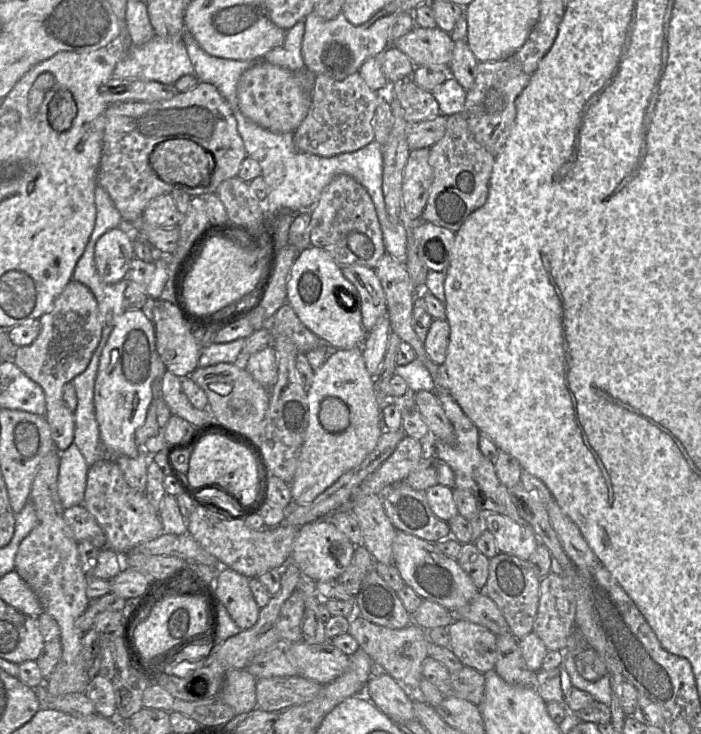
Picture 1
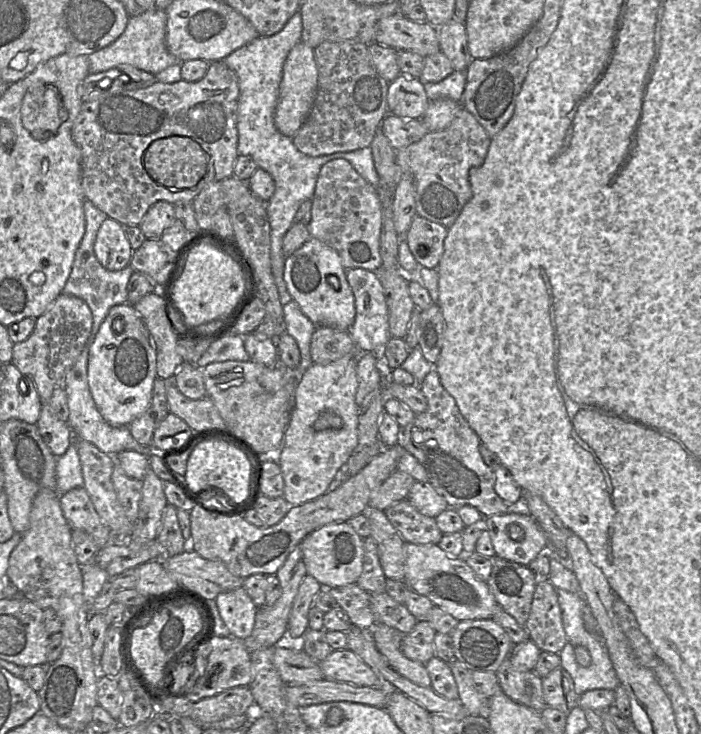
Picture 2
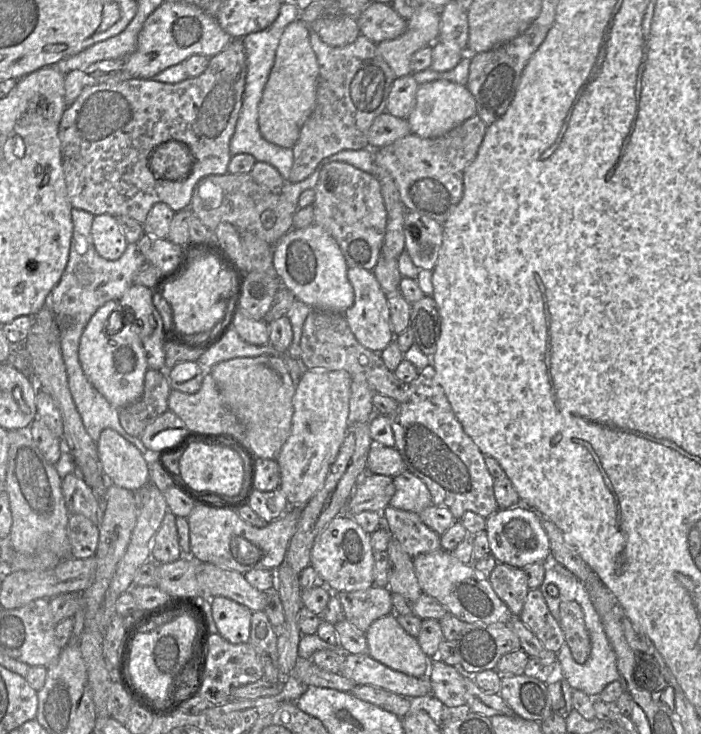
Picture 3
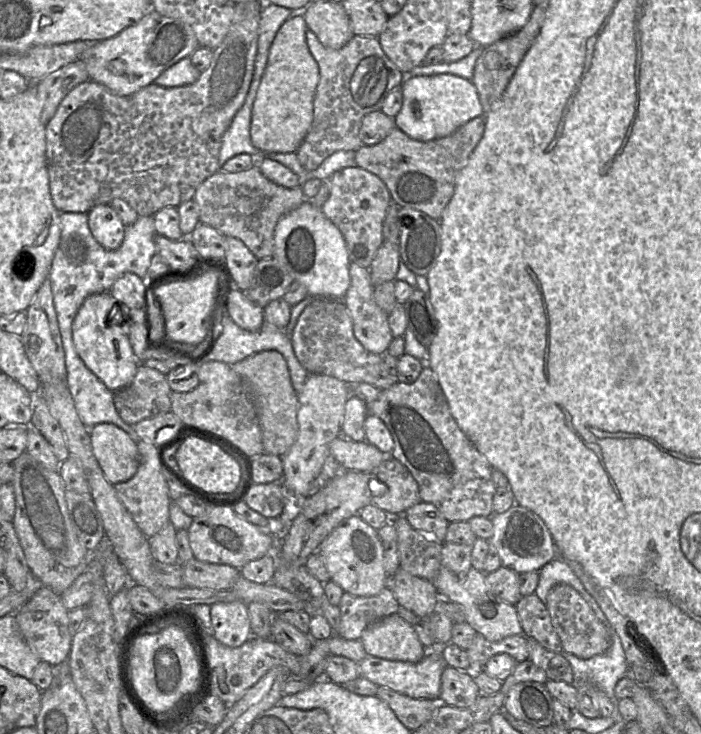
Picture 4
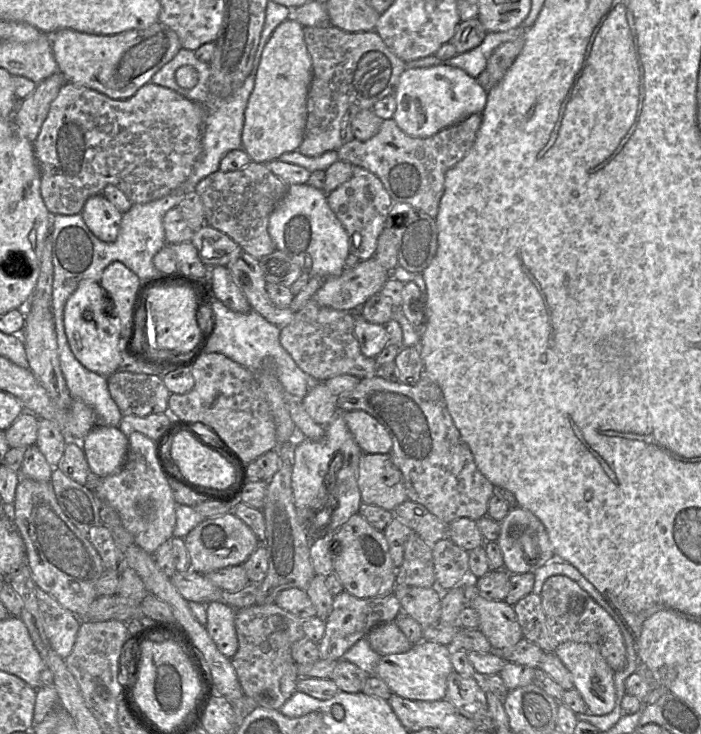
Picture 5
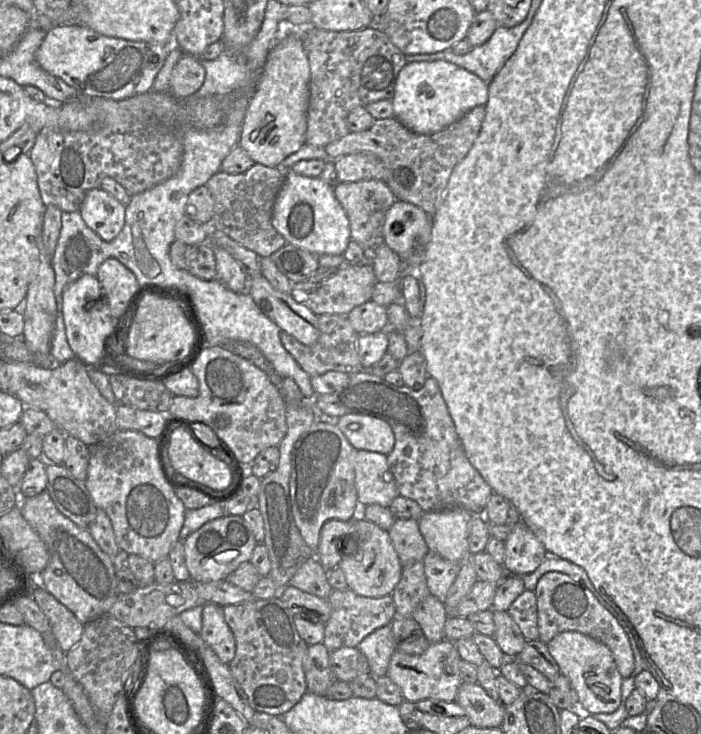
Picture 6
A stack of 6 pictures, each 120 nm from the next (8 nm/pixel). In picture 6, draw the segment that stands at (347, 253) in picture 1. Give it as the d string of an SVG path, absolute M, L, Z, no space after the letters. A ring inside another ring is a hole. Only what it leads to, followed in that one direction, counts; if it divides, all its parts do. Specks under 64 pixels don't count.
M377 179L340 182L333 190L349 219L351 239L370 254L377 245L382 243L381 226L385 213L396 200L393 192L384 181Z

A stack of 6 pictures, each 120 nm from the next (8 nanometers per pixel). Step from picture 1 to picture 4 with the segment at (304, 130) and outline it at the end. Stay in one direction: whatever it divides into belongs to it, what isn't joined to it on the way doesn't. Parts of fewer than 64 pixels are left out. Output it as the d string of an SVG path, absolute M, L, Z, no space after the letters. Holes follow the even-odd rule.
M307 29L306 42L319 67L319 82L313 101L313 121L296 154L300 164L311 171L334 152L356 151L364 145L359 137L363 117L368 113L381 111L391 90L400 86L406 75L386 56L377 37L354 35L343 47L332 49L324 46L315 33Z

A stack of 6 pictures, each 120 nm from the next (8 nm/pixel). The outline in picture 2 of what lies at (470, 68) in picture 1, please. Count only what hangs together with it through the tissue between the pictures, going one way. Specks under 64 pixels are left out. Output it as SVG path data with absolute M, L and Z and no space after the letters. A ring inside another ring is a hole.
M453 18L438 28L440 51L450 60L454 71L465 71L474 59L468 49L465 24Z

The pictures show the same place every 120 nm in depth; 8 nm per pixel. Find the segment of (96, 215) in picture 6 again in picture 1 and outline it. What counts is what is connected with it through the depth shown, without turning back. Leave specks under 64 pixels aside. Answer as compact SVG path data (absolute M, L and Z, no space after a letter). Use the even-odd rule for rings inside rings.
M119 227L104 233L96 243L95 265L106 284L116 284L125 279L134 258L133 242Z

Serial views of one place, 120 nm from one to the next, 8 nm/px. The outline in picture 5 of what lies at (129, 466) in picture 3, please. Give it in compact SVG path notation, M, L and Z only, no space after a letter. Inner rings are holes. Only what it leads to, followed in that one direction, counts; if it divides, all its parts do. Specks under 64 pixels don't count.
M98 424L80 444L96 478L118 473L126 462L128 436L118 427Z

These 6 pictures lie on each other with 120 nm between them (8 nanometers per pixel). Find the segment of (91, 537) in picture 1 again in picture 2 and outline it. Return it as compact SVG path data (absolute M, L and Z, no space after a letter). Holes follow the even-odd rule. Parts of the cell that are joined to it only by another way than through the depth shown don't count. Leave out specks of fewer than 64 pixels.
M84 487L59 495L63 515L72 529L87 532L99 548L113 541L113 533L98 515Z

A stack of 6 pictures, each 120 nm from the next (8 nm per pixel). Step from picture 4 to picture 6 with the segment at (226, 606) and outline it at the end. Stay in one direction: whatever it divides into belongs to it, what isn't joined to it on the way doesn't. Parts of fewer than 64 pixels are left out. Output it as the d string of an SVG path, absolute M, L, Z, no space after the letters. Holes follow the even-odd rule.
M206 603L202 610L199 636L214 651L220 661L228 665L235 656L235 637L224 619L223 607Z

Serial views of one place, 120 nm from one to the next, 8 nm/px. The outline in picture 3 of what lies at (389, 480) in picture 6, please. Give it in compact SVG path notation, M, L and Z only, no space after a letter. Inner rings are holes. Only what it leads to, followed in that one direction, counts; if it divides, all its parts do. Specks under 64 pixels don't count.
M408 470L393 477L395 492L389 506L419 514L433 505L431 494L425 483Z

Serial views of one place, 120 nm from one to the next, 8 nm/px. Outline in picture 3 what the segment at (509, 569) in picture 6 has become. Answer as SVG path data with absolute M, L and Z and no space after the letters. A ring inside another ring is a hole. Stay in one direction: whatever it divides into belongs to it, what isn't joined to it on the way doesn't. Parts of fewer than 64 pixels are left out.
M522 502L519 505L499 509L486 518L485 528L492 554L498 563L524 568L535 562L551 560L550 542L541 523L541 515Z

